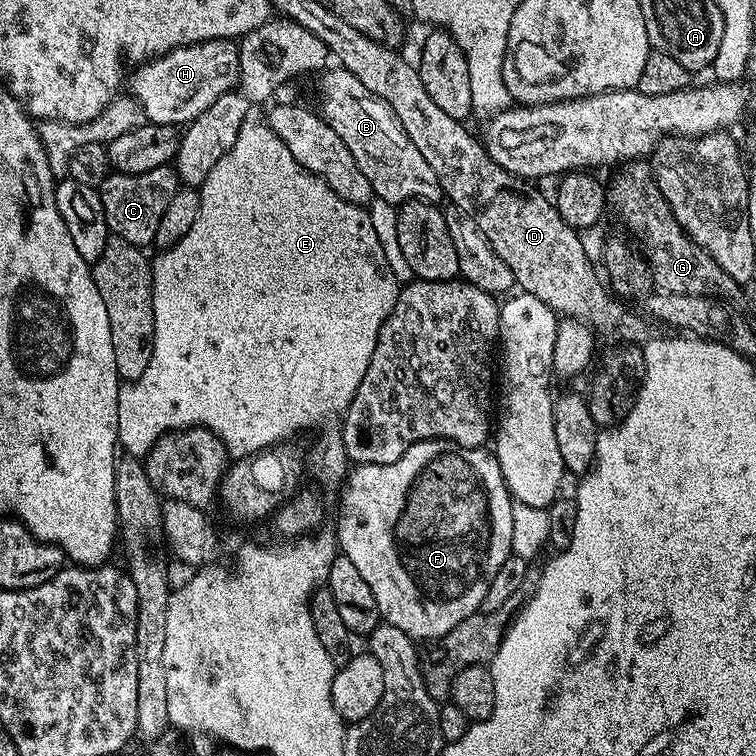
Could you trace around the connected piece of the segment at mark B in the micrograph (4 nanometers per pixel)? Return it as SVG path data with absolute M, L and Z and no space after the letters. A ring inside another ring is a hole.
M329 67L319 73L318 112L332 127L334 134L338 134L342 142L346 142L346 150L354 154L354 162L358 162L358 170L366 174L375 199L397 206L408 200L439 201L442 193L438 174L430 170L430 165L427 164L426 158L422 158L418 146L410 142L410 134L402 130L398 114L394 114L394 110L390 110L388 103L378 98L378 94L370 94L370 90L366 90L366 86L362 86L362 82L358 82L358 78L354 78L354 74L350 74L347 68L335 67Z

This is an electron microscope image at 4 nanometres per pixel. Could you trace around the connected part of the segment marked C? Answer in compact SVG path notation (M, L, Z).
M172 166L146 170L146 174L112 172L100 183L98 189L109 233L130 242L135 248L143 249L144 244L151 245L158 234L158 222L162 222L162 213L166 206L170 206L170 198L174 198L177 187L178 177Z

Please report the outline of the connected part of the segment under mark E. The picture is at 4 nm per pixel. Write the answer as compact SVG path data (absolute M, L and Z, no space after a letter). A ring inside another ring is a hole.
M249 118L244 121L243 126L238 130L238 136L234 138L234 144L230 146L230 150L226 154L222 154L222 158L218 158L216 171L208 175L203 187L199 189L199 193L200 209L198 210L198 218L194 218L194 226L190 226L190 232L174 246L163 249L159 253L160 257L157 260L153 259L151 261L154 346L150 354L150 366L146 366L146 370L142 370L142 378L121 383L120 393L118 394L118 430L116 435L119 447L129 456L137 458L147 456L149 450L155 446L162 433L179 432L182 428L209 428L228 447L228 451L233 457L253 456L255 452L262 452L266 448L273 448L276 444L291 441L295 432L304 432L307 428L316 428L323 420L328 420L331 416L337 415L336 417L339 417L348 411L350 402L366 374L366 366L370 366L370 358L374 354L374 346L376 345L382 322L386 322L386 318L394 310L402 287L394 274L394 270L390 270L390 262L386 262L386 250L382 250L382 242L378 238L378 233L374 231L374 222L370 222L367 207L351 204L342 198L338 198L338 194L334 194L334 190L330 190L328 184L313 176L312 173L307 172L290 154L290 150L286 148L286 142L282 142L282 138L278 138L278 134L274 134L274 130L269 128L267 123L260 121L259 124L255 118Z

